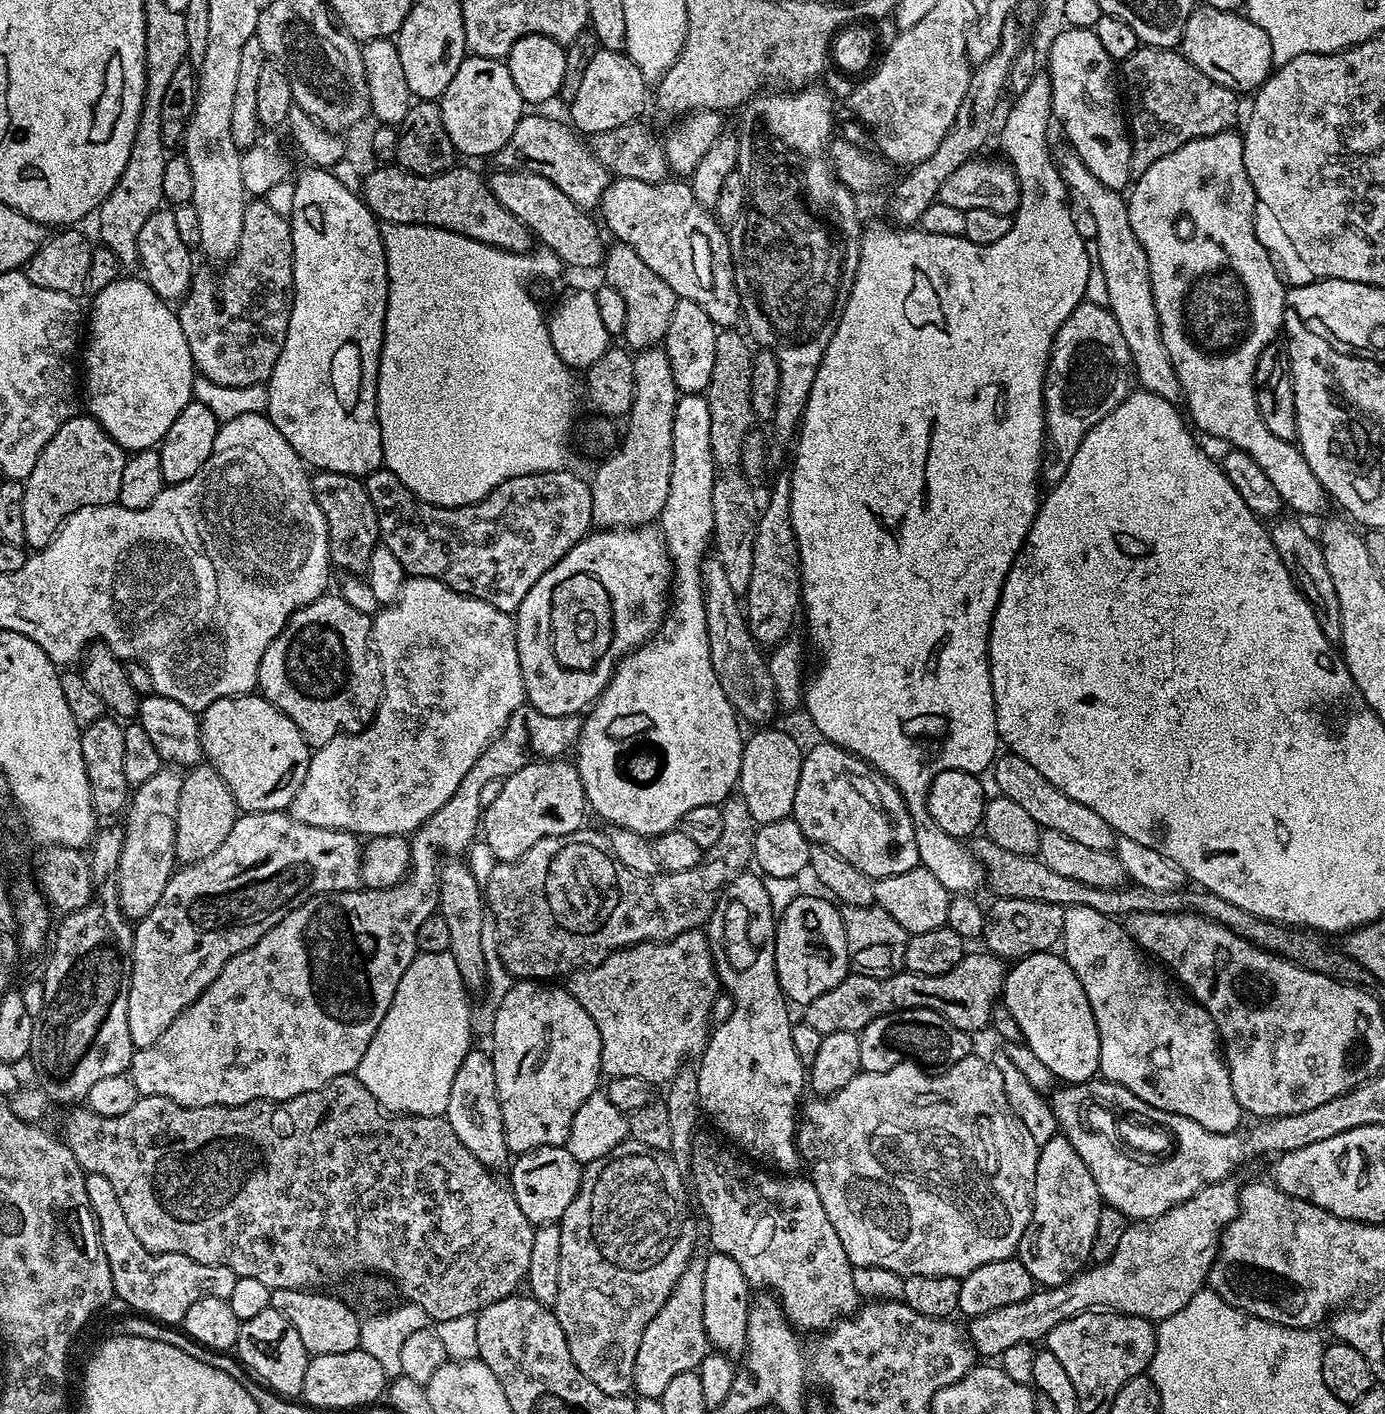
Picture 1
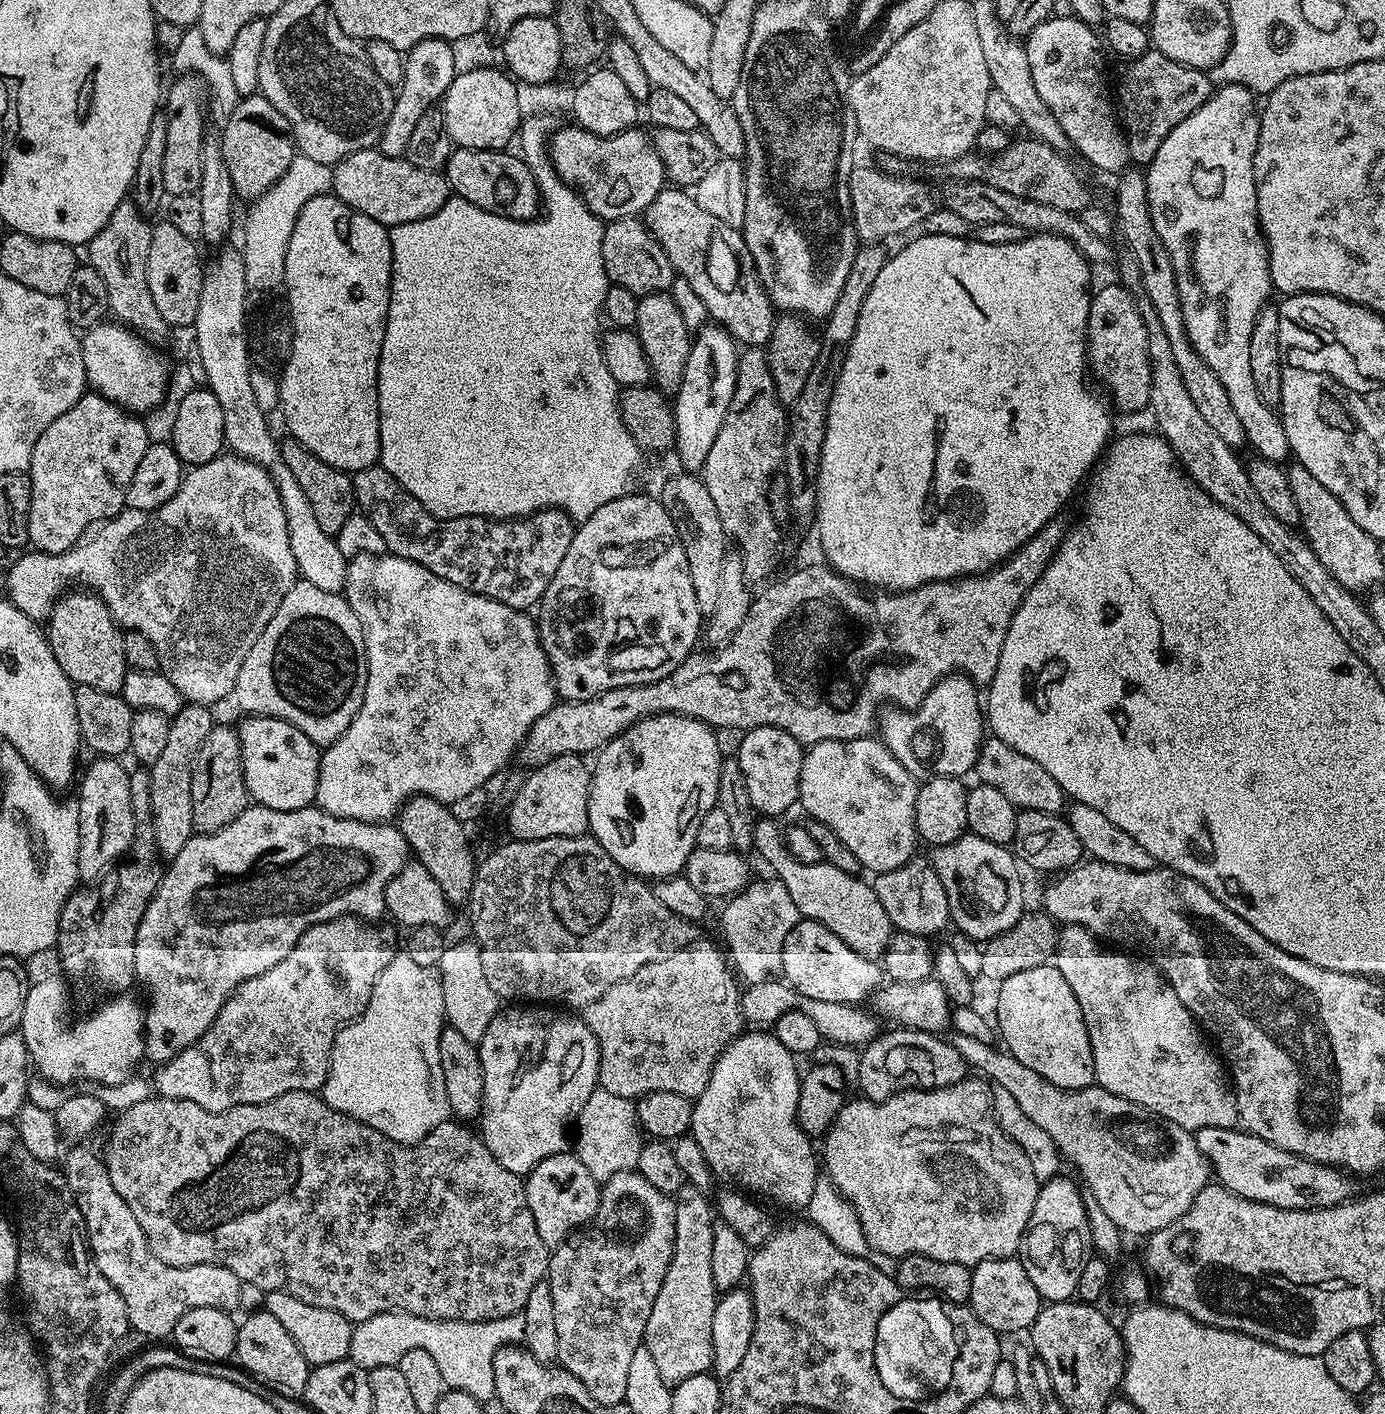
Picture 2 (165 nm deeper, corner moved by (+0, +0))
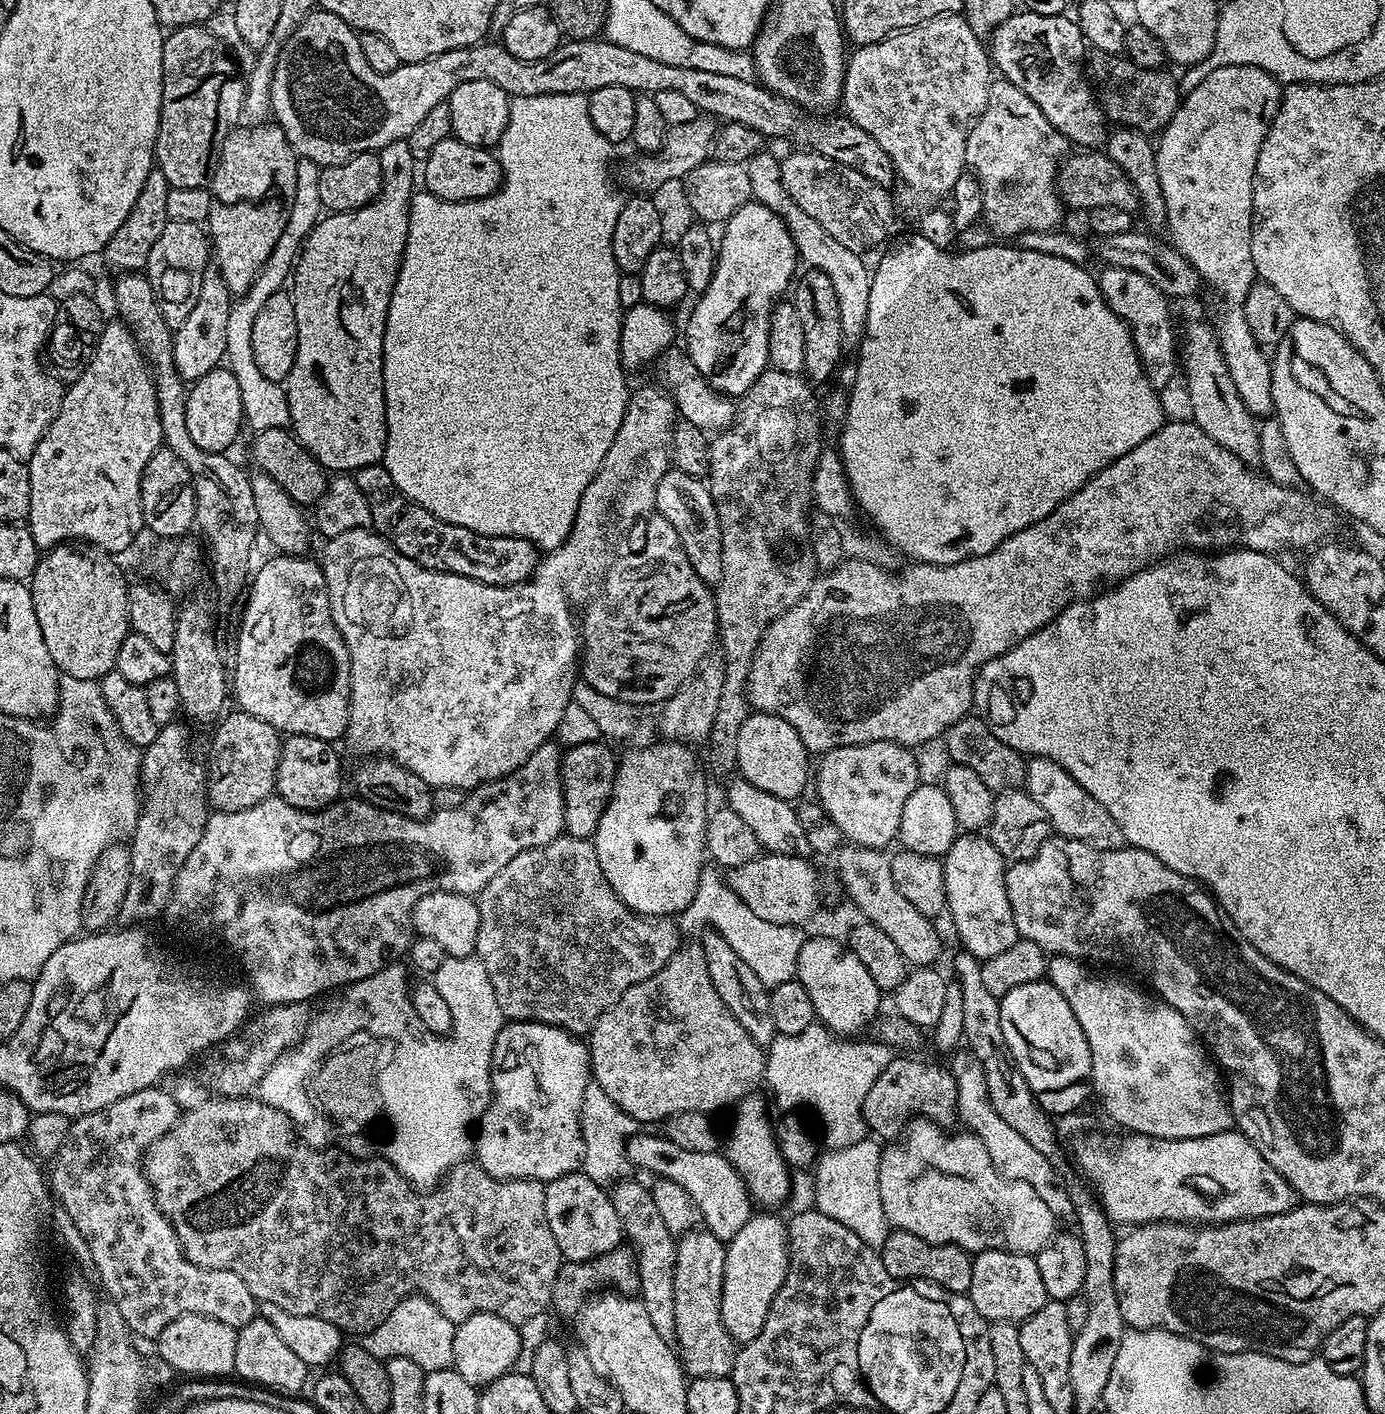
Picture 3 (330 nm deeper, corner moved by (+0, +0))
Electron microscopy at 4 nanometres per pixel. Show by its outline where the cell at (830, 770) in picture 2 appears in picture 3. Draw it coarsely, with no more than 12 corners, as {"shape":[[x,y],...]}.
{"shape":[[913,749],[819,757],[815,799],[845,841],[887,849],[921,783]]}

